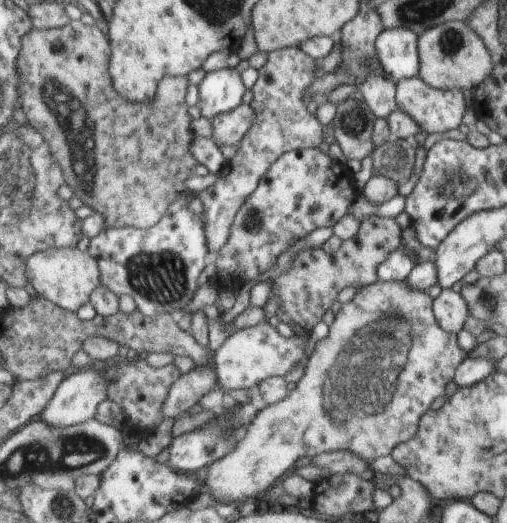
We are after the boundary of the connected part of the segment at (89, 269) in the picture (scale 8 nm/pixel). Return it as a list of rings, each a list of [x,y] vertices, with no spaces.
[[[88,246],[83,248],[52,248],[38,252],[28,262],[30,288],[33,292],[48,296],[64,309],[79,312],[93,294],[103,285],[102,268]]]

